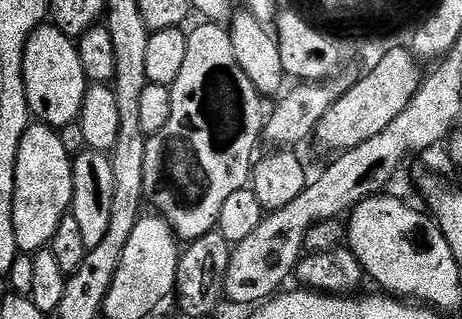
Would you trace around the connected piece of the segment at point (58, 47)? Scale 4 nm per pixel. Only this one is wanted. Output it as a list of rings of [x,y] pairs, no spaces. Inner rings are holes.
[[[53,24],[35,28],[26,42],[22,75],[30,113],[39,123],[61,128],[81,119],[88,83],[75,39],[64,36]]]

